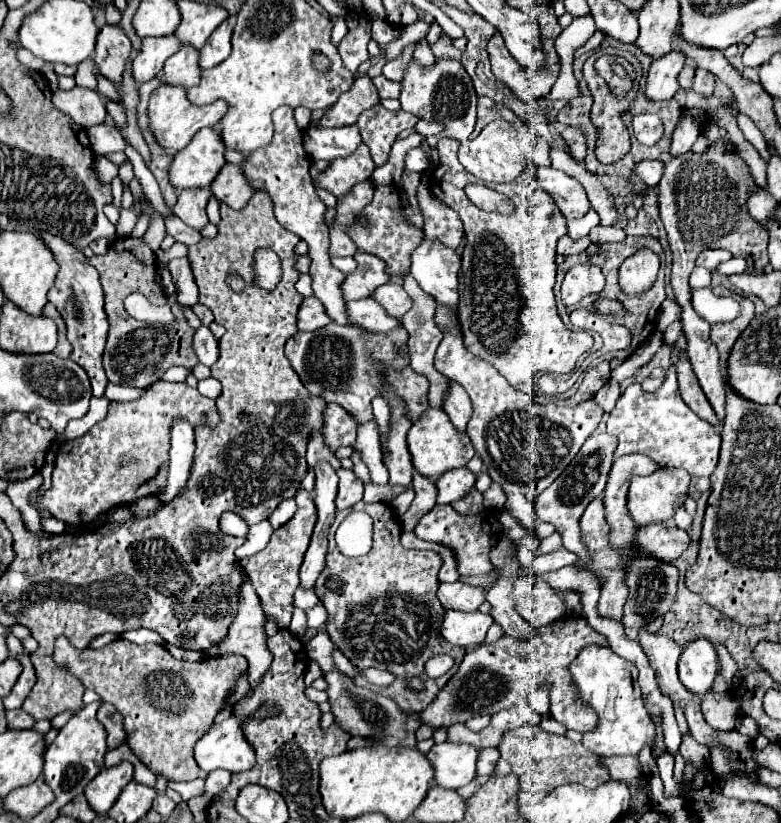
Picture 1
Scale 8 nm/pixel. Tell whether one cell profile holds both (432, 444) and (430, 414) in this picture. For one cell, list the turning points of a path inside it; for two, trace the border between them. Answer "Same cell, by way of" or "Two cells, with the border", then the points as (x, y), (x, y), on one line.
Same cell, by way of (431, 428)

